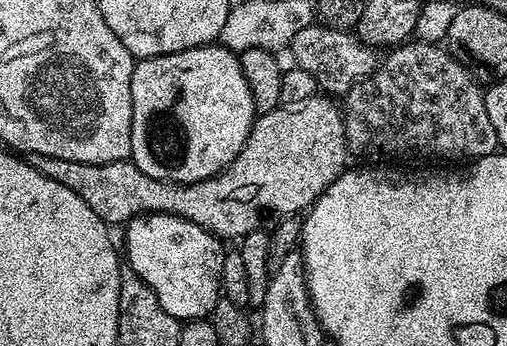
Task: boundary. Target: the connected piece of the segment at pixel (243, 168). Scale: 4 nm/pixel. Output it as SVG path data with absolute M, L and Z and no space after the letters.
M315 96L311 100L303 100L303 104L282 104L266 114L258 113L254 117L247 144L239 152L239 156L235 156L232 164L213 178L191 184L155 180L142 172L132 160L83 164L79 160L59 160L55 156L31 154L28 155L27 161L39 172L43 172L43 176L51 176L51 180L59 180L59 184L71 188L71 192L81 197L91 207L91 212L95 212L107 224L127 224L141 214L174 214L199 224L222 240L240 240L269 224L265 222L289 220L297 216L293 214L300 215L308 211L314 200L346 169L344 116L342 107L333 102L336 101L332 97Z

